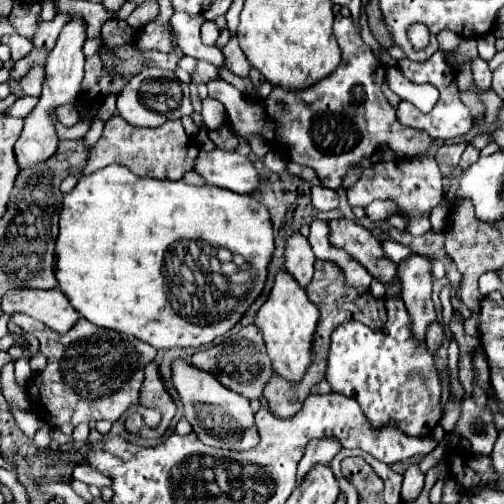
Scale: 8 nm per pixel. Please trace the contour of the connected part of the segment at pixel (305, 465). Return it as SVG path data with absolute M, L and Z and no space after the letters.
M326 437L326 439L312 439L306 447L306 453L302 457L302 461L298 463L298 481L316 465L316 463L324 463L328 465L332 461L332 457L342 449L340 441L336 437Z

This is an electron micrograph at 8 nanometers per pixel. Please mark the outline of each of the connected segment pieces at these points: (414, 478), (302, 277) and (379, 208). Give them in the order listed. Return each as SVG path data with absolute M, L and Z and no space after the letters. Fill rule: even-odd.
M410 465L404 473L404 483L402 483L402 501L414 501L424 487L424 473L420 471L418 465Z
M294 233L286 239L284 247L284 267L286 271L300 283L300 287L306 287L314 273L314 253L308 243L308 239L302 233Z
M374 201L366 207L366 215L372 221L384 221L386 217L390 217L394 213L396 213L396 207L392 207L392 203L384 203L384 201Z

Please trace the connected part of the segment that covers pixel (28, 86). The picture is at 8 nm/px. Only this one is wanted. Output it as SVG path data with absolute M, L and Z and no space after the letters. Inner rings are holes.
M32 67L25 76L25 95L40 97L42 83L44 83L44 71L42 71L42 67Z

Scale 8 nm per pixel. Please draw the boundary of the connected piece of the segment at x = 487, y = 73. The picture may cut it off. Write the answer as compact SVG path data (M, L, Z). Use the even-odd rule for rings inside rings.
M474 57L472 59L472 75L474 75L474 83L482 89L490 87L492 81L492 71L488 67L488 63L482 57Z

